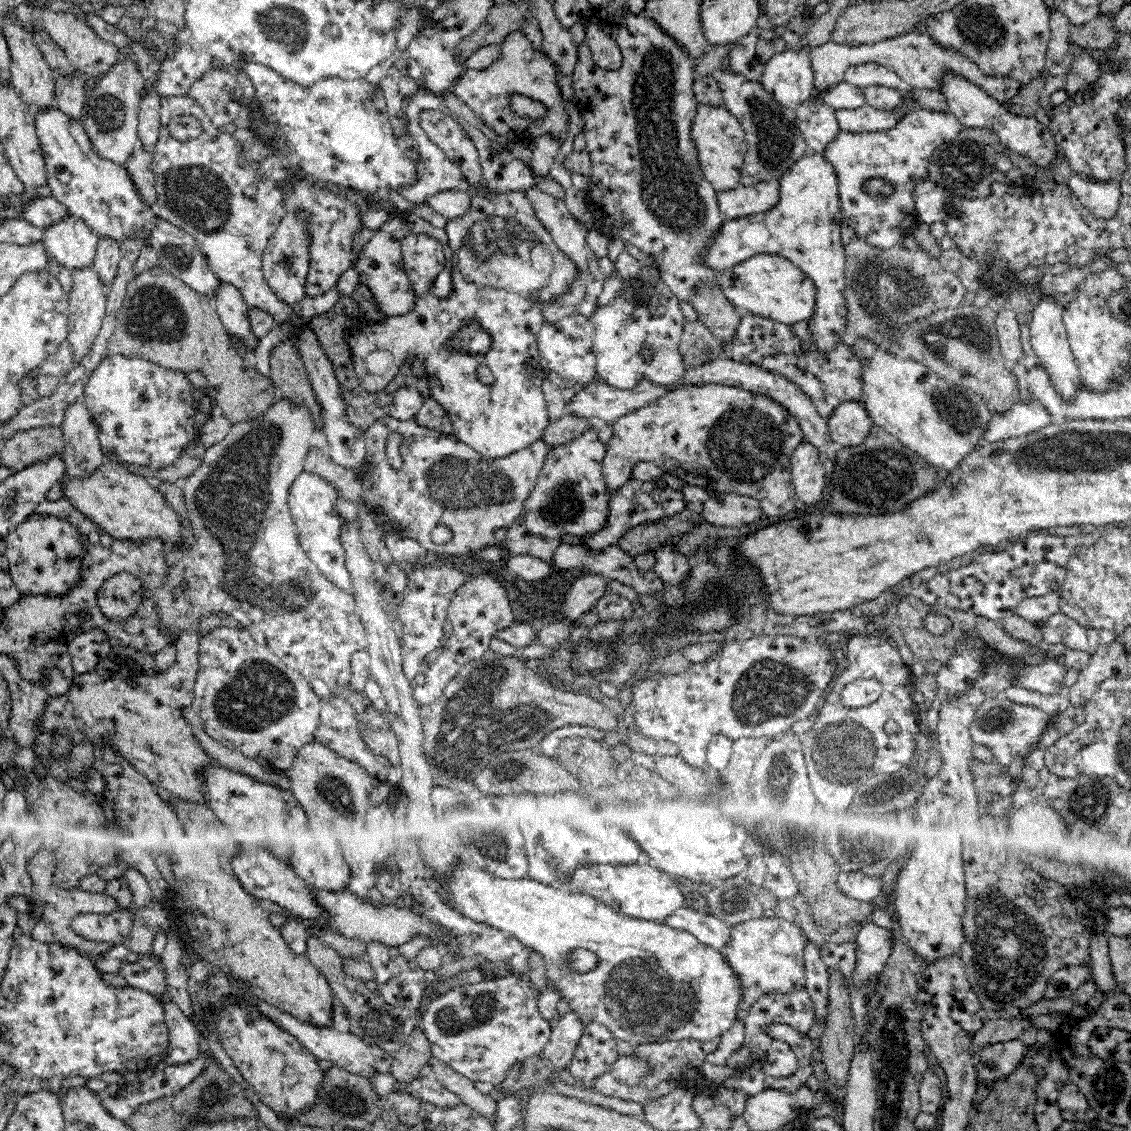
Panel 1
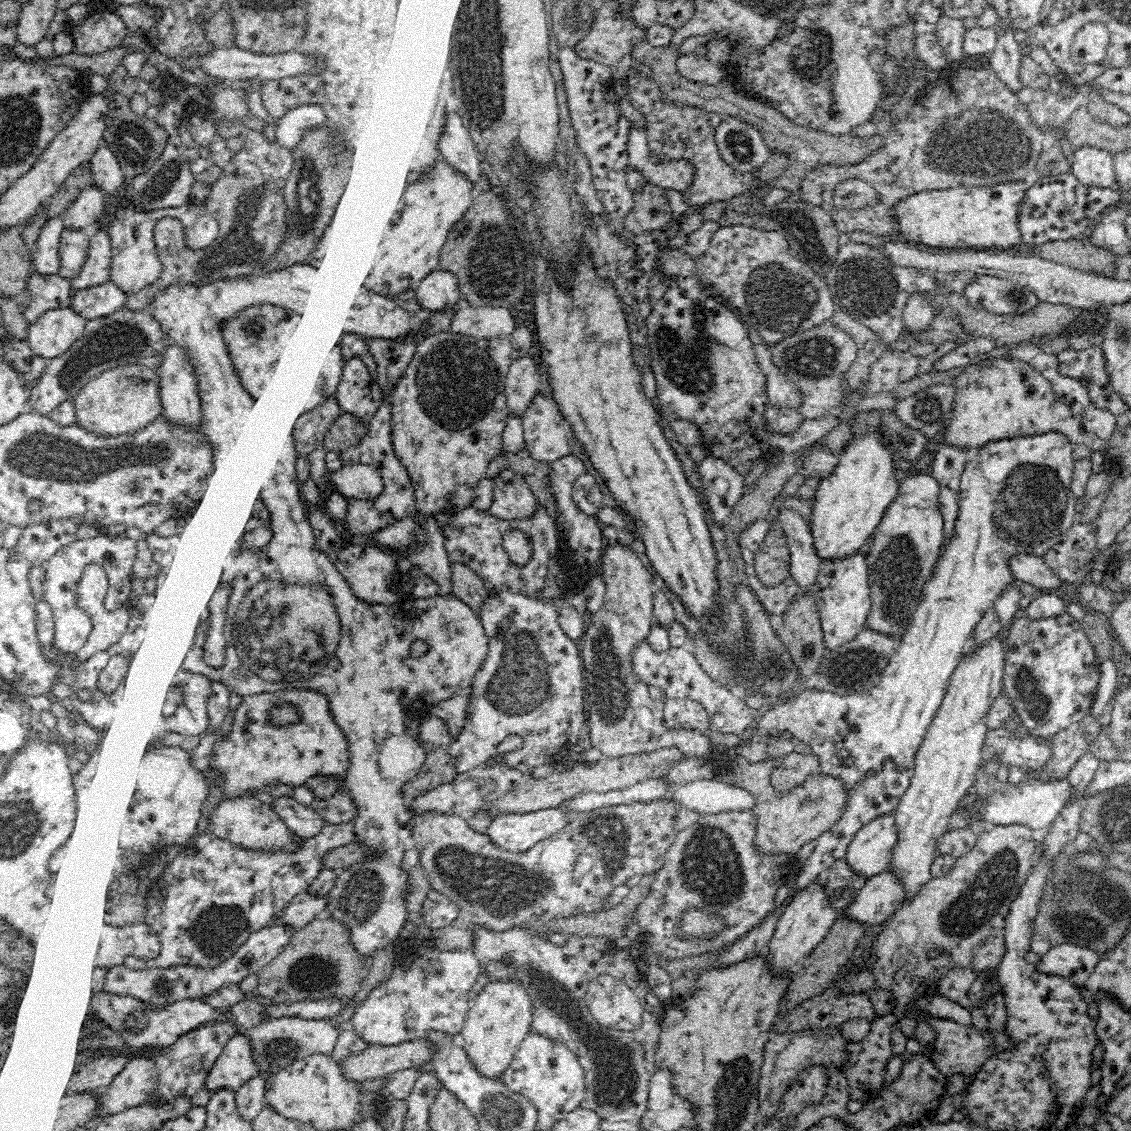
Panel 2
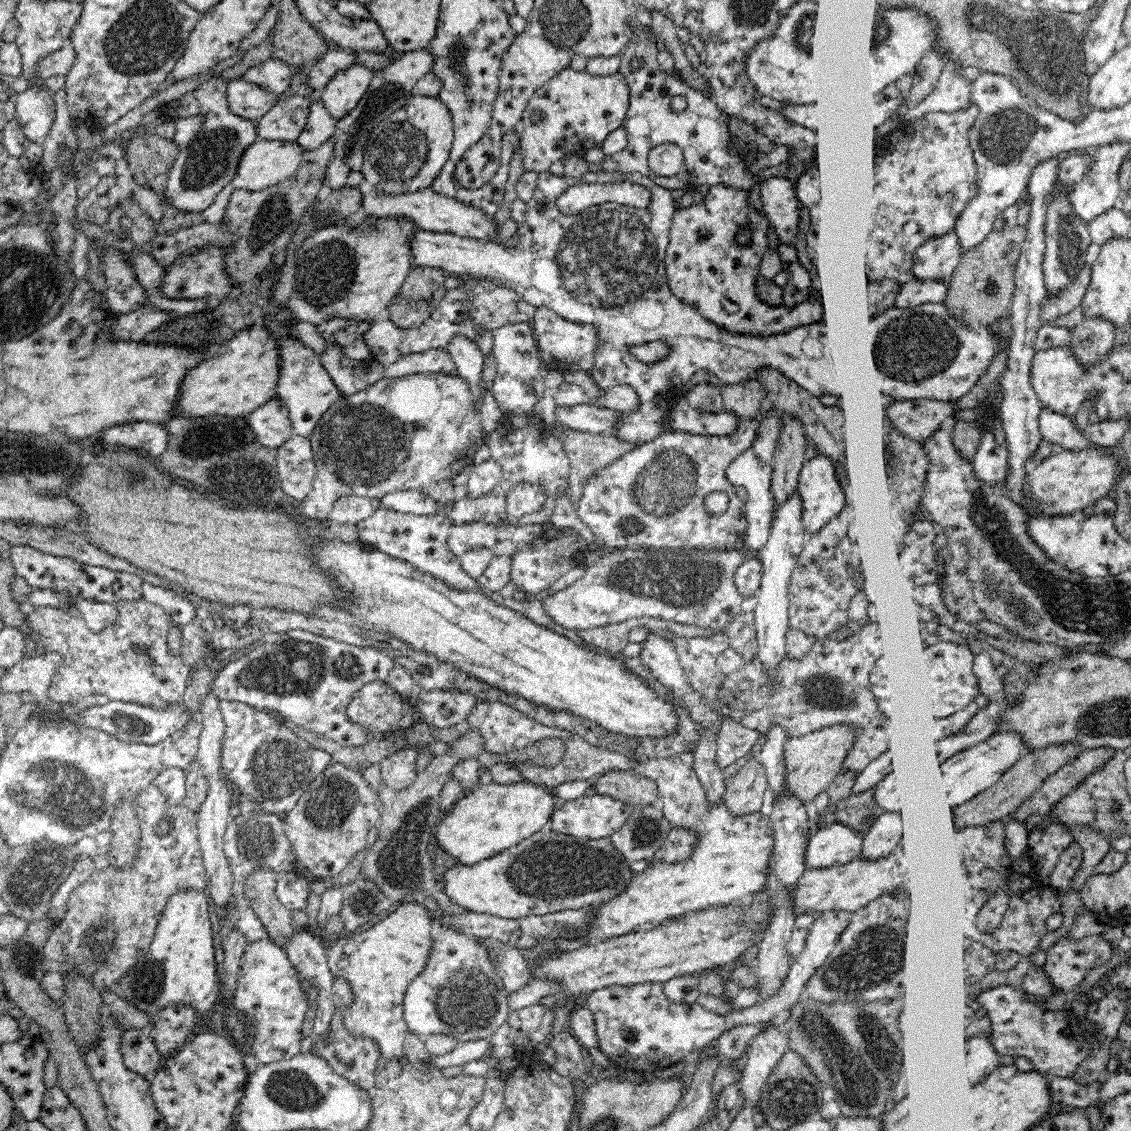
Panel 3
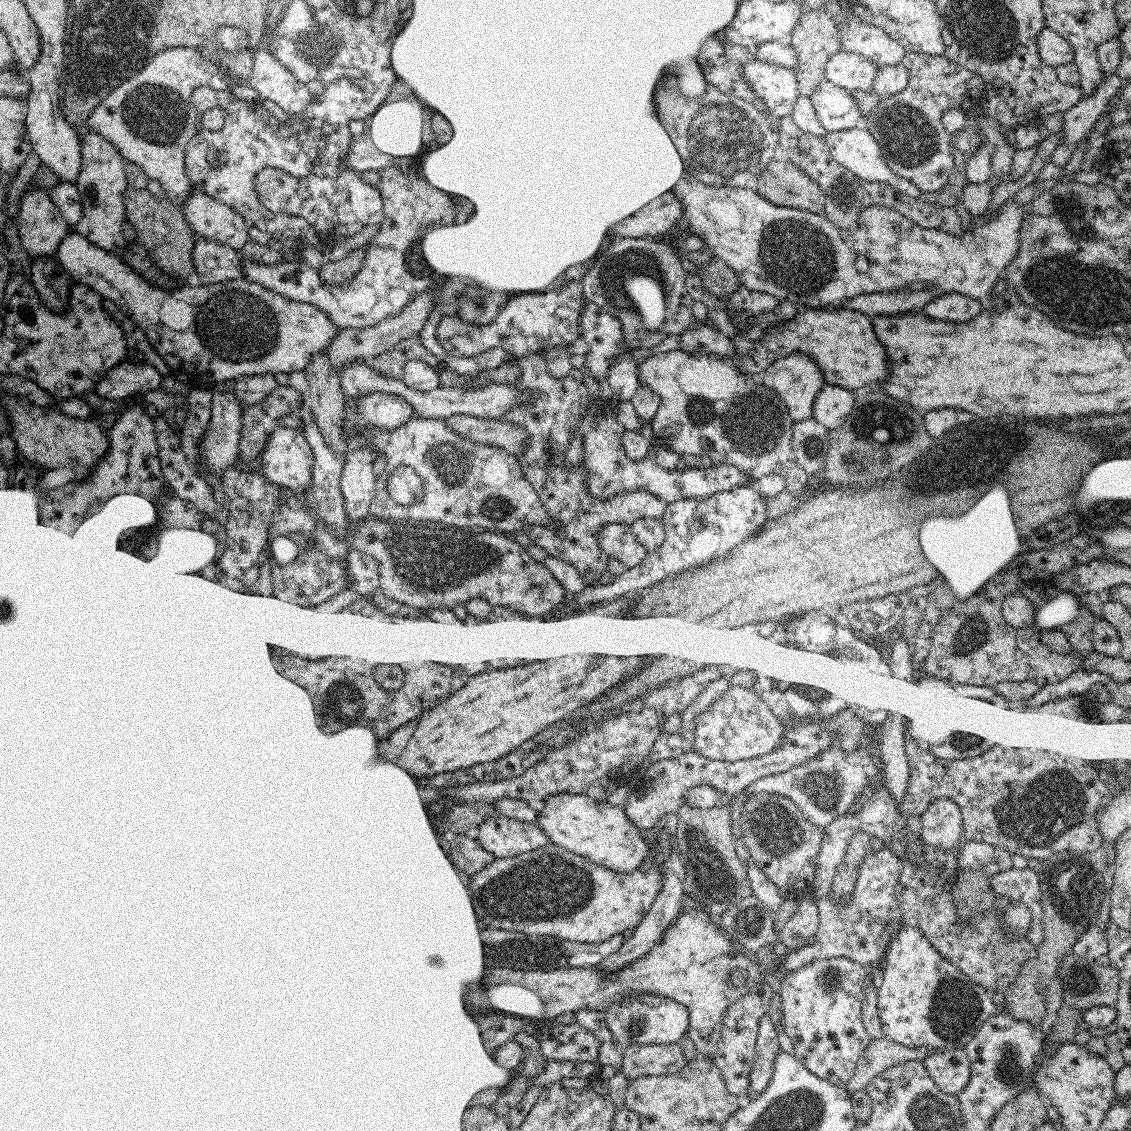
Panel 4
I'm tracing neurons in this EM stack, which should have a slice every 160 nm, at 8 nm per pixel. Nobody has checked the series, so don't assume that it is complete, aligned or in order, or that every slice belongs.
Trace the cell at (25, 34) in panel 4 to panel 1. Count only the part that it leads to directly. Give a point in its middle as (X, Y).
(102, 194)

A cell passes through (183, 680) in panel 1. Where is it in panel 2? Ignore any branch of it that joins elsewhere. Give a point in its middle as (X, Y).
(713, 1041)

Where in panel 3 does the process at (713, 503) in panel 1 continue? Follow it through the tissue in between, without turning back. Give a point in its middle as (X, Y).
(349, 510)

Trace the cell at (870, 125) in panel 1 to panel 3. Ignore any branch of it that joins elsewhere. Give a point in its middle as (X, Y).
(286, 119)

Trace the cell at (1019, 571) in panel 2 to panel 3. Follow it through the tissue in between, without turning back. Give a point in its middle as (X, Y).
(511, 966)

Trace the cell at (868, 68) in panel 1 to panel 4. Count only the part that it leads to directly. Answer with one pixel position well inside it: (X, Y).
(851, 71)

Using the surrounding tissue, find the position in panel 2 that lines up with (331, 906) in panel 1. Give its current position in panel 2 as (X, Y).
(926, 817)

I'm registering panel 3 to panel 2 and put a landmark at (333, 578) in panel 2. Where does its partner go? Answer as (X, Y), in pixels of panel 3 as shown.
(558, 308)

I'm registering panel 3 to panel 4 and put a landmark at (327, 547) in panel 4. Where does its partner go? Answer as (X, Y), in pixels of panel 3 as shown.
(794, 567)

